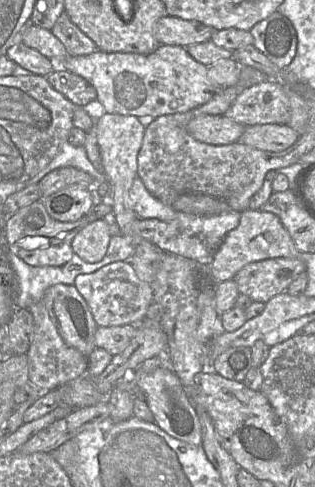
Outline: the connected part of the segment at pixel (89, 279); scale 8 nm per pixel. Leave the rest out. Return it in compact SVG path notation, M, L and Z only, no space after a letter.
M117 261L75 278L75 287L86 300L99 327L138 325L153 302L152 286L138 278L129 261Z

